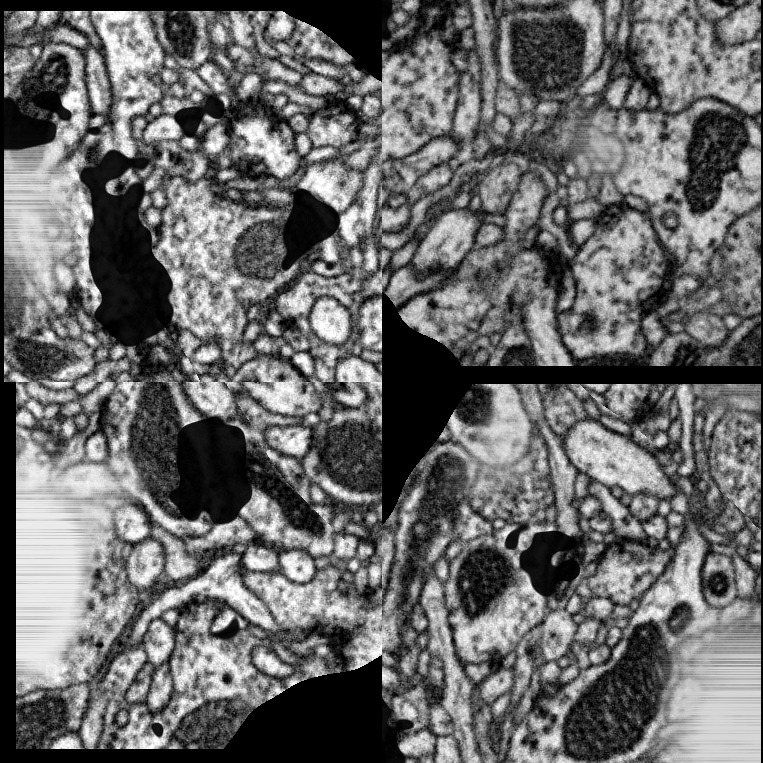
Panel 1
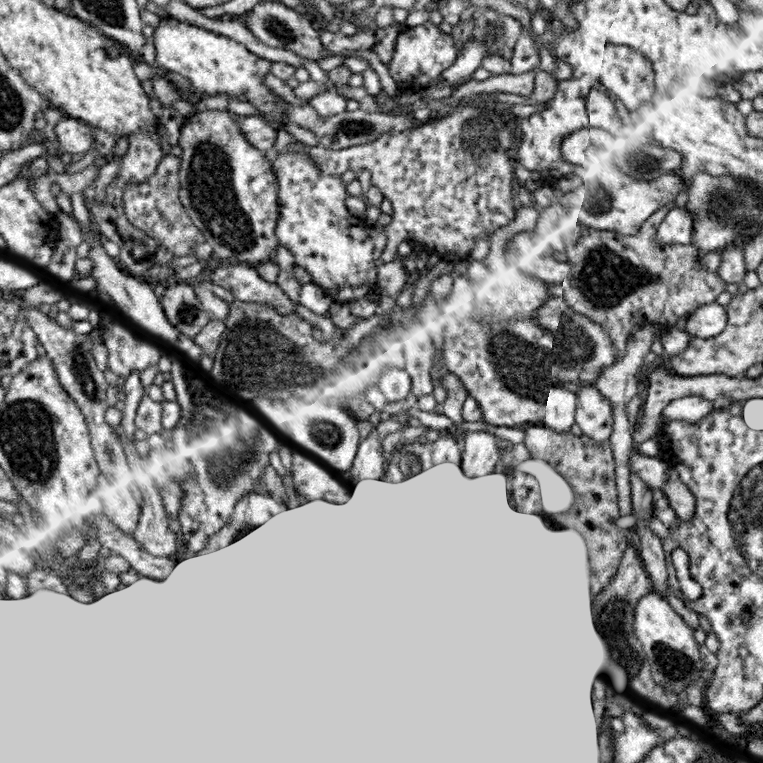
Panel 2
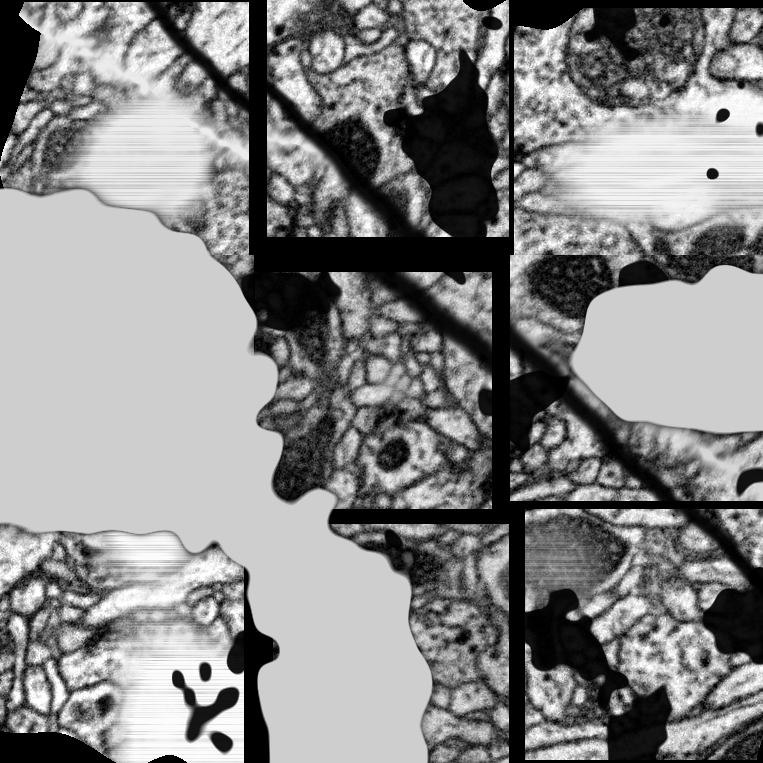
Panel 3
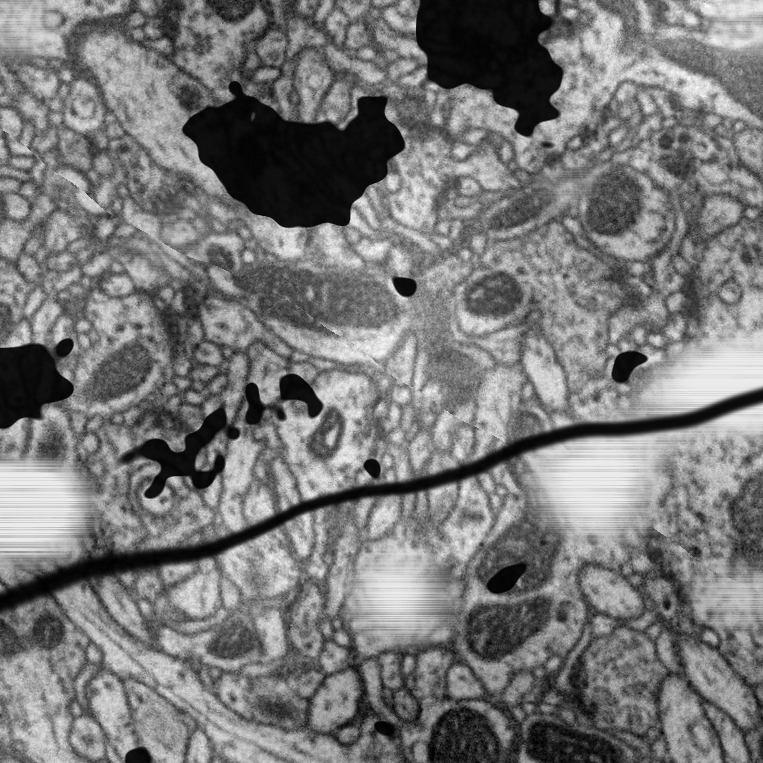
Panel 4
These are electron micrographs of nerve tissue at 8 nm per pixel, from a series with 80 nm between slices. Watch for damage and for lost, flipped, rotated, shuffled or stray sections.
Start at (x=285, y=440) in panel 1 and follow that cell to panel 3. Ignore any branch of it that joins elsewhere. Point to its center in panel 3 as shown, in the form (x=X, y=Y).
(x=327, y=47)

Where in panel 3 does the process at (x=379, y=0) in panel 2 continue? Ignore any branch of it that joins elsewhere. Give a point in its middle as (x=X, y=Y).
(x=61, y=148)

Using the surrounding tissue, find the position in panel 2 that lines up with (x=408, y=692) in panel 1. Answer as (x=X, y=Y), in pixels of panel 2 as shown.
(x=64, y=560)

